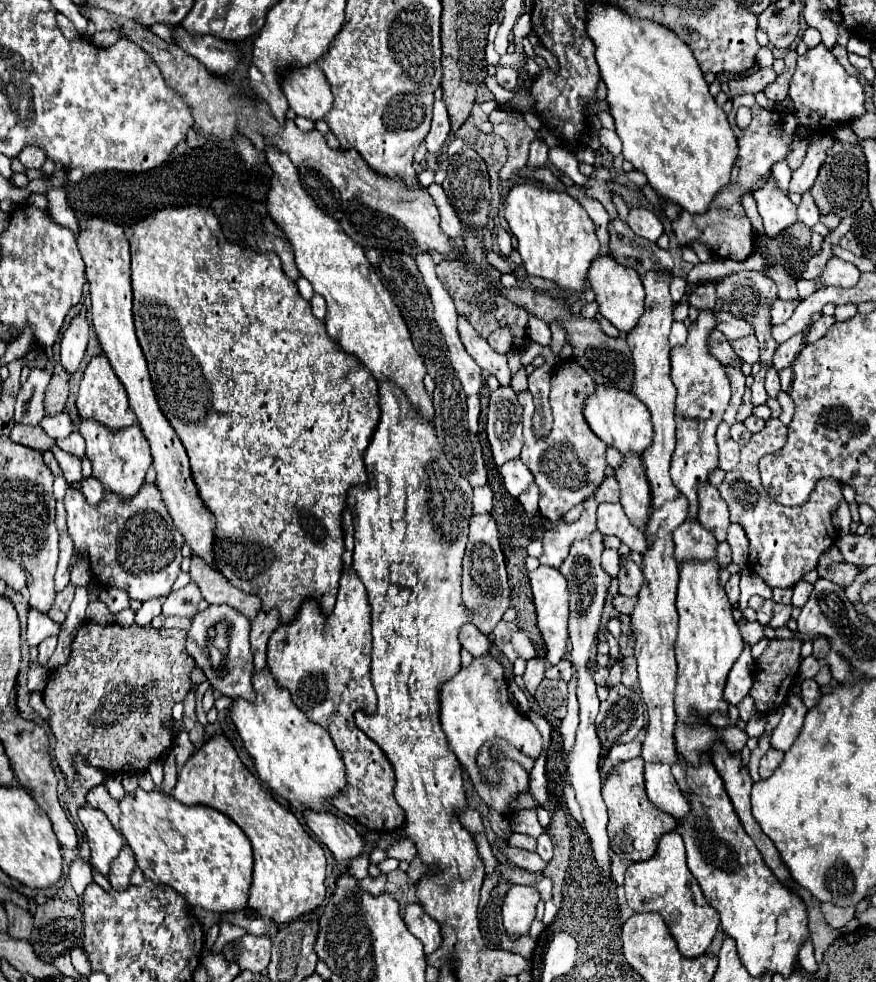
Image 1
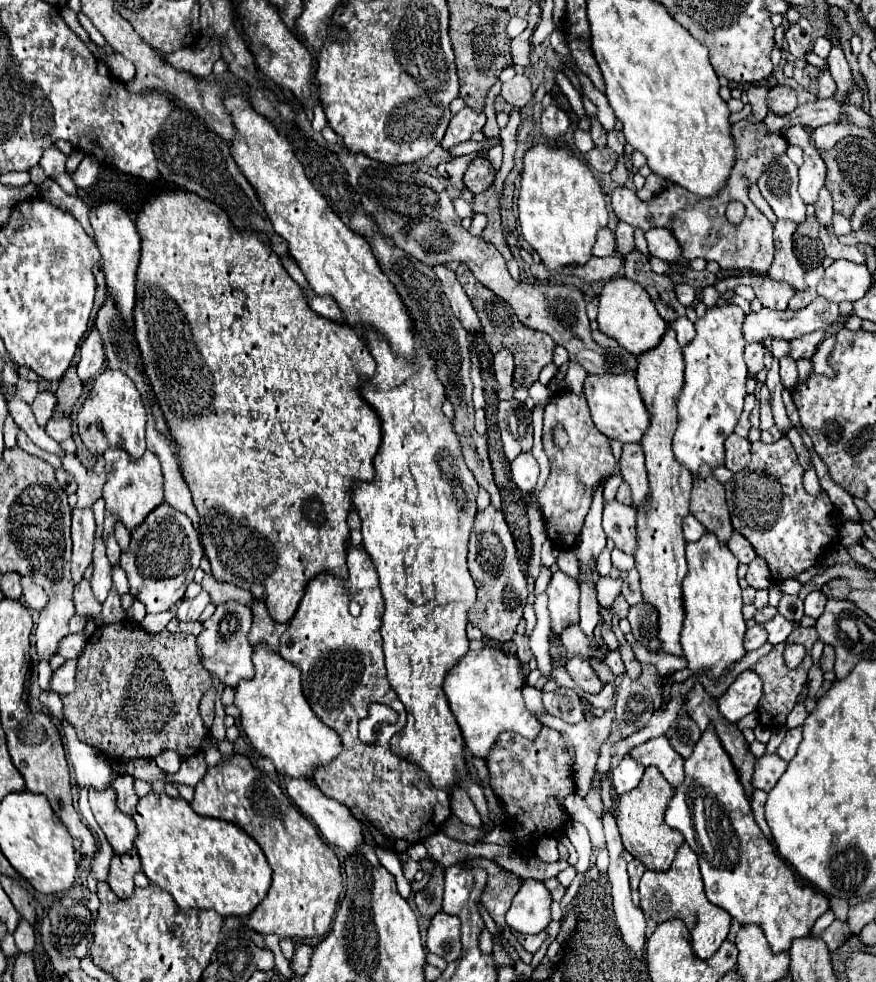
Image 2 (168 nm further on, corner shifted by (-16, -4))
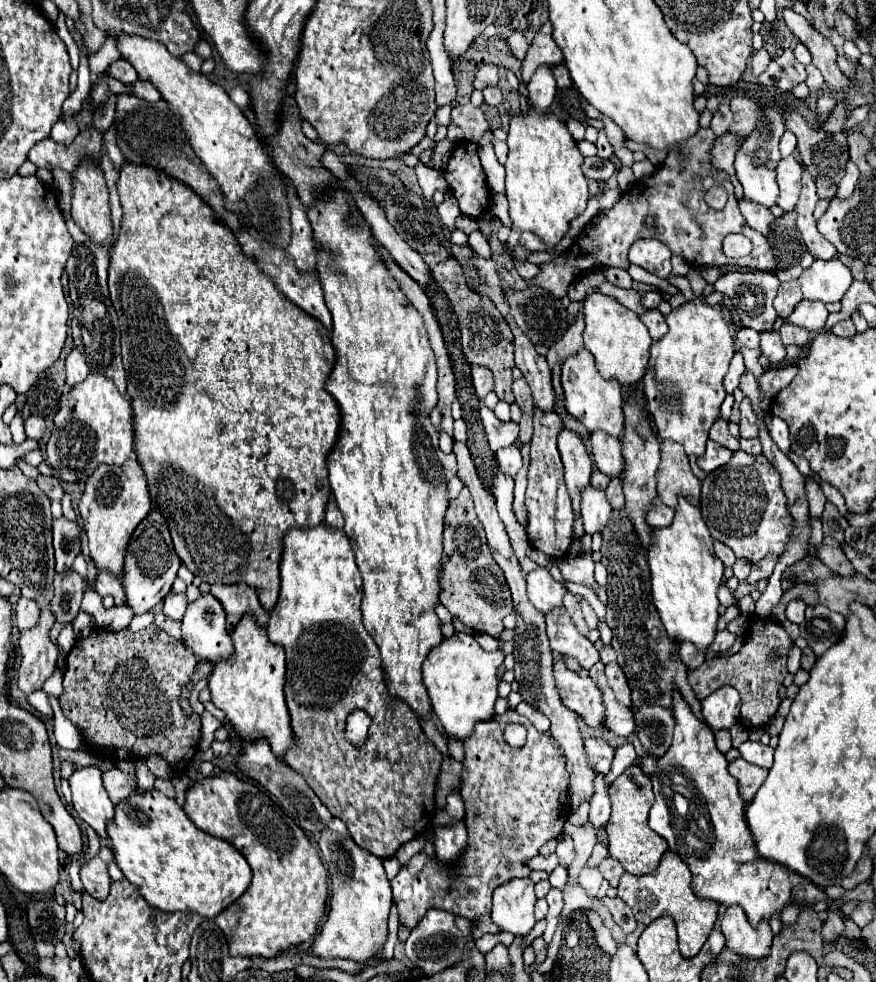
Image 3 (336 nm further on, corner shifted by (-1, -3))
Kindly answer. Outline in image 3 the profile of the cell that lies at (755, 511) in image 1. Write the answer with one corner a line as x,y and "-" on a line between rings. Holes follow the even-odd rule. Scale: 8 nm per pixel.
737,451
727,465
711,471
701,483
701,517
713,539
725,543
739,559
751,563
757,563
771,553
781,555
789,541
791,517
787,499
781,491
777,469
763,455
755,457

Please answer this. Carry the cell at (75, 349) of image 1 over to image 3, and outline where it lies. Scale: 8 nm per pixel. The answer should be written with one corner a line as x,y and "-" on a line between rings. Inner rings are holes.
73,349
65,361
65,371
67,371
67,385
77,385
81,381
85,381
85,377
89,375
89,367
83,359
83,355
79,353
79,349

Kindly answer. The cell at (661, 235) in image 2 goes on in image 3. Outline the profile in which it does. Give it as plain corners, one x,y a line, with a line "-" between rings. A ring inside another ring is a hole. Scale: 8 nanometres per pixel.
657,239
635,241
629,249
629,261
661,279
667,279
671,271
671,253
667,245
661,245

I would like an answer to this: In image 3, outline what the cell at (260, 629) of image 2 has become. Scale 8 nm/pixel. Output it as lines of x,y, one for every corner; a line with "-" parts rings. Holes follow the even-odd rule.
235,583
235,585
211,585
209,593
219,599
227,613
227,631
233,631
233,627
241,621
241,617
251,611
259,625
267,625
269,613
261,607
257,593
253,587
245,583

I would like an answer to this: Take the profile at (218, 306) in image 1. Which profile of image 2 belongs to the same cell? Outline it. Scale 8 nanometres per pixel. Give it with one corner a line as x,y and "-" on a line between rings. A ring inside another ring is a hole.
182,190
160,192
158,198
150,198
150,202
142,208
136,226
142,238
142,258
136,280
134,332
138,346
142,346
142,360
146,366
146,374
152,382
158,404
166,416
172,438
180,448
182,476
188,482
188,488
194,498
194,506
202,518
200,520
202,546
212,564
212,574
218,580
250,590
256,598
266,596
268,598
266,606
270,616
278,622
290,622
312,578
316,578
322,572
330,572
344,580
348,578
346,548
348,548
350,528
346,524
346,516
352,506
352,482
374,480
372,460
382,440
380,418
360,394
362,376
364,382
370,380
372,374
376,372
376,362
366,342
356,334
354,328
322,318
308,306
302,288
288,276
286,268
280,262
280,256
274,254
272,244
268,240
260,240
252,232
238,232
232,226
228,214
218,204
204,200
198,194
190,194

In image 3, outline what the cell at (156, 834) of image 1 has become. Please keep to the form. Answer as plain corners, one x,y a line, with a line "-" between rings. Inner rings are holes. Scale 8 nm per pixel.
133,791
125,801
115,805
115,817
107,825
107,835
111,839
111,849
115,855
115,863
123,871
125,879
139,887
149,905
169,911
189,911
201,917
213,919
221,913
229,903
233,903
251,883
251,867
245,857
227,841
217,839
199,827
185,815
183,807
177,805
175,799
165,797
163,793
151,791

